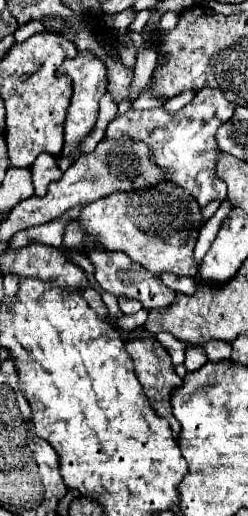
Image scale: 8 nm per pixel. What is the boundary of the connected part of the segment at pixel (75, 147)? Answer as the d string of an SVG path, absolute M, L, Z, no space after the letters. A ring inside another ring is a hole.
M79 53L75 59L67 59L63 69L73 79L73 95L71 95L69 111L65 117L65 147L63 147L61 155L65 155L65 159L77 161L81 155L81 143L91 133L91 129L97 121L99 99L105 95L107 75L105 75L105 65L91 53Z

